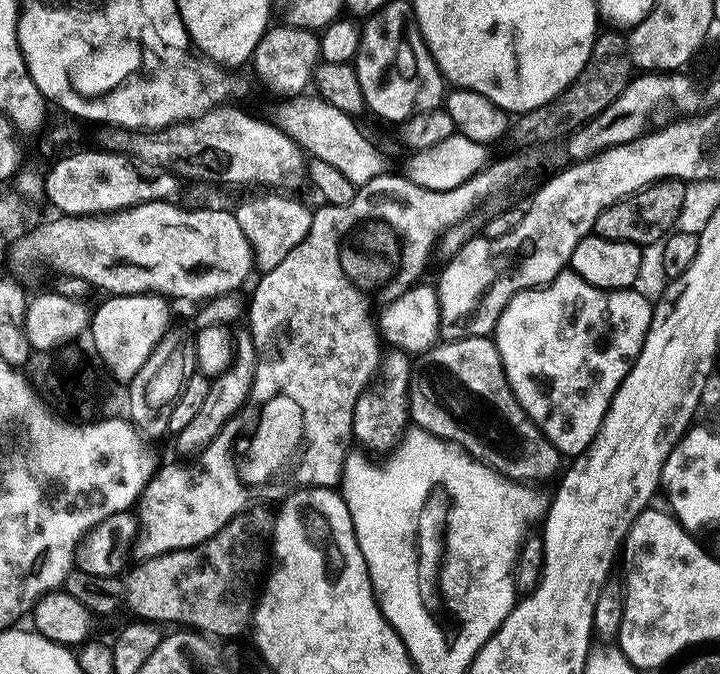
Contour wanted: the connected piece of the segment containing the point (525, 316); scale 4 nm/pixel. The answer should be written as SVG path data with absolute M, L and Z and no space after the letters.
M565 270L540 288L519 292L502 310L494 339L502 358L509 386L518 402L549 440L565 457L575 458L587 450L598 434L618 386L640 357L653 305L637 290L608 290L590 286L576 272Z

